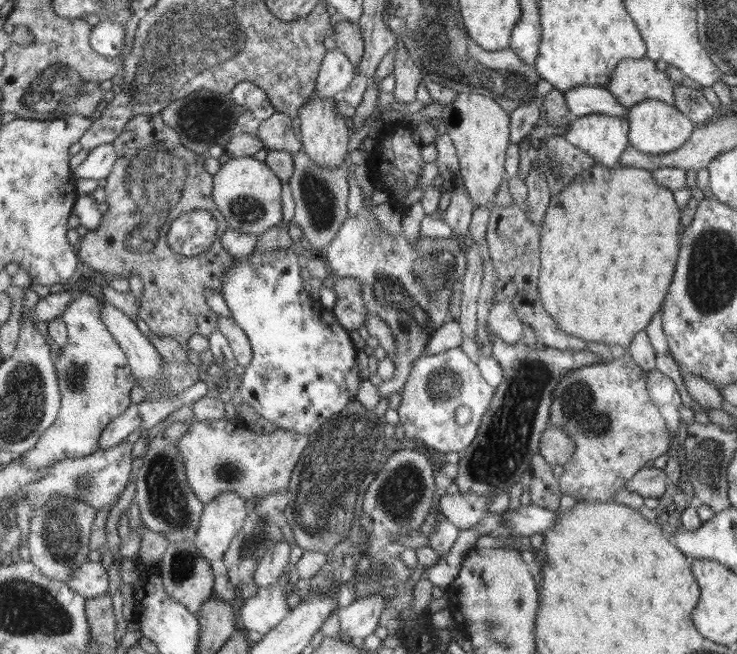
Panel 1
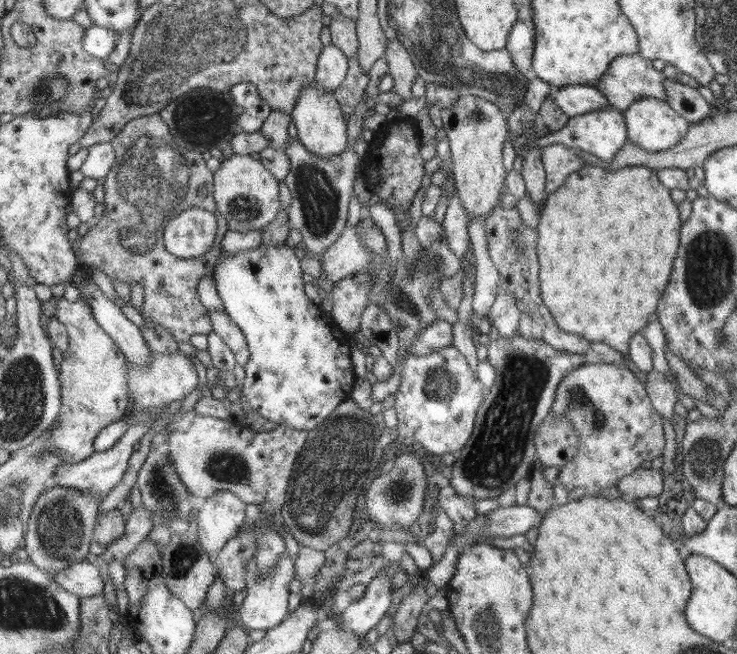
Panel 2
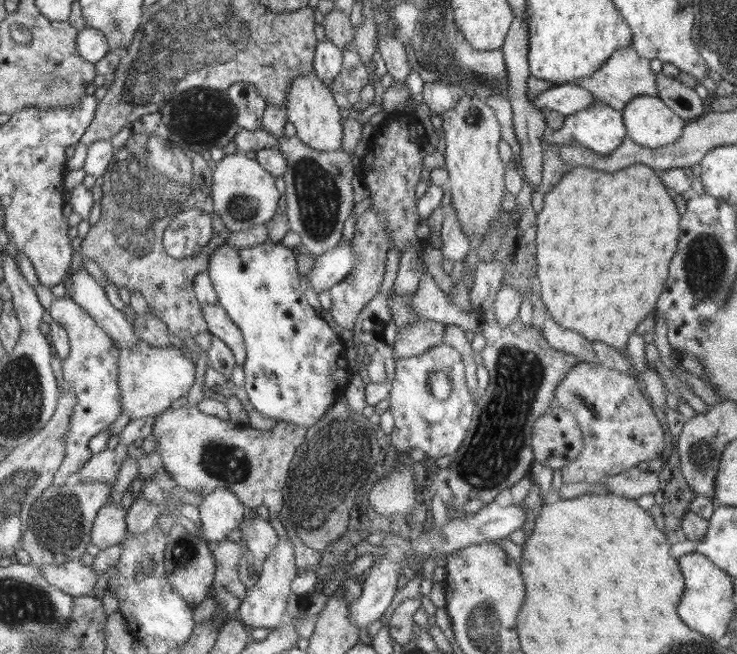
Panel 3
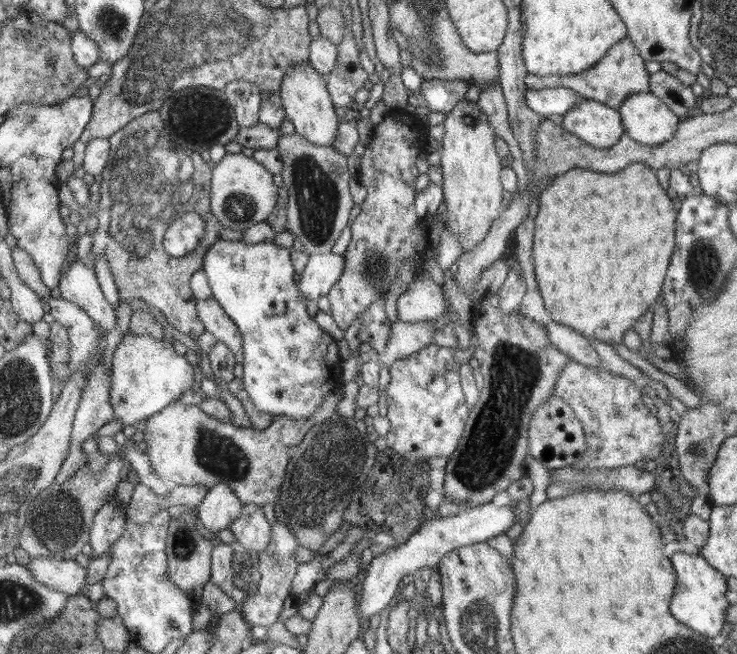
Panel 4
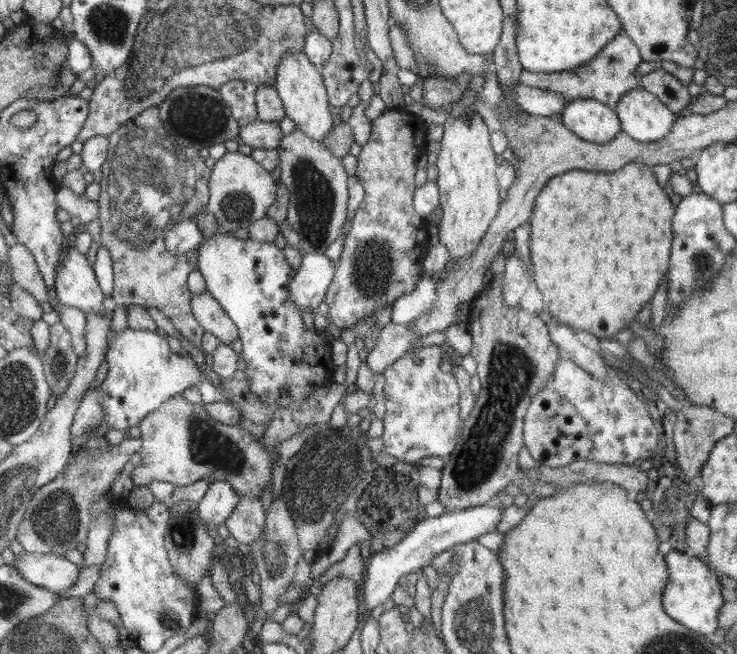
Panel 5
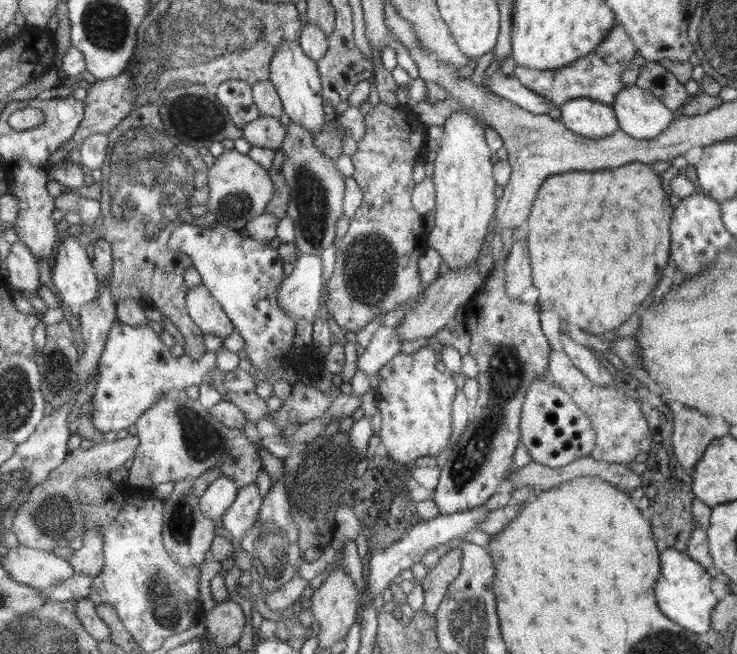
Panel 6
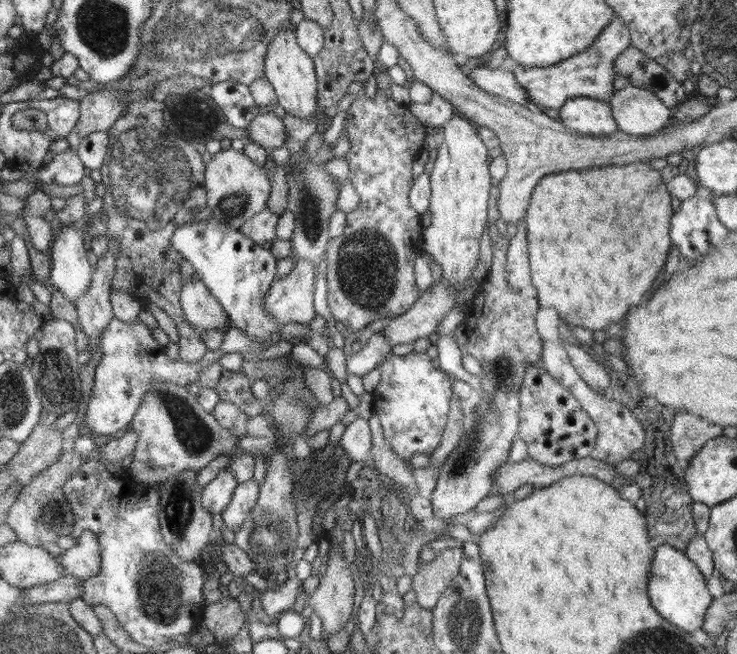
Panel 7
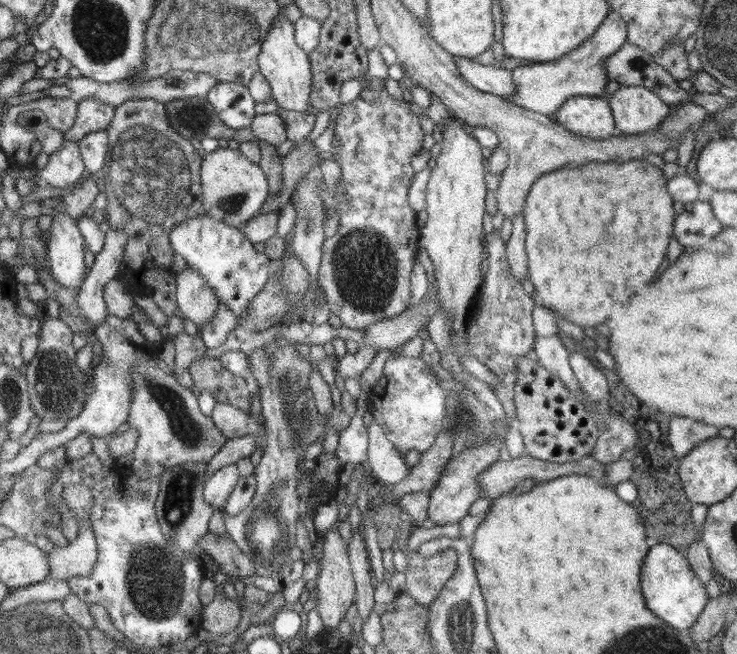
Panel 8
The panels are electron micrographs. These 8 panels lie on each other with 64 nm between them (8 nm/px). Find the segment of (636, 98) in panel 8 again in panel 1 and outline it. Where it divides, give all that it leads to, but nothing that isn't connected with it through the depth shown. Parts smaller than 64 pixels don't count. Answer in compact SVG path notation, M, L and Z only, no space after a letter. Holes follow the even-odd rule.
M644 100L640 104L632 105L629 109L628 123L630 123L630 126L628 140L636 150L640 150L644 154L652 154L652 156L666 154L684 146L686 140L690 138L692 130L697 125L676 107L661 100Z

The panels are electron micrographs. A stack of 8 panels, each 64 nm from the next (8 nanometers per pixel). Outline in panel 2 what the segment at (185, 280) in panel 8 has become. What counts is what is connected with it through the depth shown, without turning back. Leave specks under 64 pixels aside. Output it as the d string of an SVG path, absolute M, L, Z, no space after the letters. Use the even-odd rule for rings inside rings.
M209 311L213 332L216 332L235 355L237 364L244 367L249 360L249 347L240 328L225 314L225 311Z

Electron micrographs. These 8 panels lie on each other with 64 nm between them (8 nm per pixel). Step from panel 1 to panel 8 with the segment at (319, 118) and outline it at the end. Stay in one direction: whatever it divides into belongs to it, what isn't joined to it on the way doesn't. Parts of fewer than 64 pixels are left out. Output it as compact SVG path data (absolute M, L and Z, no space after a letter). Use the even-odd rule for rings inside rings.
M280 14L274 22L266 38L262 40L262 48L258 54L259 72L266 78L272 90L273 100L282 108L294 112L311 112L310 96L312 93L312 67L308 53L302 50L295 41L295 26L287 16Z

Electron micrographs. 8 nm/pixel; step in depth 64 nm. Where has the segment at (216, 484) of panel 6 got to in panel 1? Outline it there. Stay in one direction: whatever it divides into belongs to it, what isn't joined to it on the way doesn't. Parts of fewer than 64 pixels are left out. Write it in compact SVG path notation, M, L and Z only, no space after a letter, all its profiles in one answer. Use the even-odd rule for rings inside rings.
M222 491L212 502L204 504L204 510L202 510L202 516L200 516L200 526L198 526L198 532L196 532L193 542L196 544L198 552L206 558L206 562L210 564L214 573L221 571L224 552L228 550L230 542L244 524L248 509L245 501L238 493Z

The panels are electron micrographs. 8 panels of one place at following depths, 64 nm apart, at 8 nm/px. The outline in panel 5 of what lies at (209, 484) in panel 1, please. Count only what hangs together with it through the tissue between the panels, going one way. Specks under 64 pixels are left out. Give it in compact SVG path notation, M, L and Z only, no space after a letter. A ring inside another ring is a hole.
M332 383L324 388L318 388L308 398L308 402L304 402L300 406L299 410L286 408L286 410L274 411L271 424L266 428L262 440L254 440L254 436L239 425L229 426L214 420L206 412L202 403L191 403L182 396L174 396L174 398L164 402L158 410L154 410L140 421L141 450L139 454L141 455L141 464L133 471L132 482L134 485L147 485L152 480L160 480L171 482L176 487L194 484L196 480L210 480L210 483L228 482L239 496L260 499L266 486L270 486L272 482L274 462L276 460L280 462L278 444L292 438L292 436L302 434L306 428L327 424L334 407L342 401L342 398L348 393L348 389L348 385Z

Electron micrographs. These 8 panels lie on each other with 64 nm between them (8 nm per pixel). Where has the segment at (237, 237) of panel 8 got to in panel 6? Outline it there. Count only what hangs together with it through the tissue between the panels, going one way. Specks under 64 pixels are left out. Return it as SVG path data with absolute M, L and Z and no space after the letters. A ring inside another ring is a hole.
M213 220L210 226L197 223L181 224L170 234L168 248L172 253L184 252L192 259L193 267L202 277L202 284L221 305L234 324L235 332L243 339L245 344L242 356L252 363L256 371L268 370L274 362L280 362L286 368L291 366L297 369L299 376L302 372L306 375L318 375L325 369L325 357L322 357L314 346L294 346L297 320L279 306L280 284L286 276L284 260L280 257L278 249L268 247L267 243L261 243L249 236L243 237L241 232L230 230L216 220Z

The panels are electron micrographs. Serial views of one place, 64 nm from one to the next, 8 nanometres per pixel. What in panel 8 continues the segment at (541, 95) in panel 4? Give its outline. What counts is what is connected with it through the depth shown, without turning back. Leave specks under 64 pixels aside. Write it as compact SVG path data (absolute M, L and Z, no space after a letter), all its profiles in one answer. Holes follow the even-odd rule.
M460 58L456 61L460 75L464 77L471 86L500 97L512 97L516 93L514 79L510 68L502 68L496 65L483 65L474 58Z

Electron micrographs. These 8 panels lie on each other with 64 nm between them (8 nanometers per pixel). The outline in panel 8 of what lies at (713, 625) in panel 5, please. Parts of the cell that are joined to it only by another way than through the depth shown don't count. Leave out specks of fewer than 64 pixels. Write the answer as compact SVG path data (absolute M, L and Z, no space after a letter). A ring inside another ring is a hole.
M656 543L648 550L641 569L640 587L646 599L646 607L678 630L688 631L688 628L692 628L709 601L706 587L693 572L688 559L666 543Z

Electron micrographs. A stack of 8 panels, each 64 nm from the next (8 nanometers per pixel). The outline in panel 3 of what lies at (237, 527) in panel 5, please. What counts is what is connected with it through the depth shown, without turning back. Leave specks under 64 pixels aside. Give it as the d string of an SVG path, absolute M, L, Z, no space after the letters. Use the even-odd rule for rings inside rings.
M258 514L252 519L243 518L238 528L241 530L242 540L244 540L246 548L251 550L253 556L262 562L278 546L276 531L269 522Z

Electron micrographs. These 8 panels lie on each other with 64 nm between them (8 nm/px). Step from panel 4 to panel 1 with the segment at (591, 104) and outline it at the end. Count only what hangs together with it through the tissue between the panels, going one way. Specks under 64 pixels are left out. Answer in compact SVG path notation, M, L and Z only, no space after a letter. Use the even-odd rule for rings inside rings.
M590 114L577 117L562 135L572 145L595 158L598 164L614 168L619 166L618 160L630 143L629 126L625 118Z

